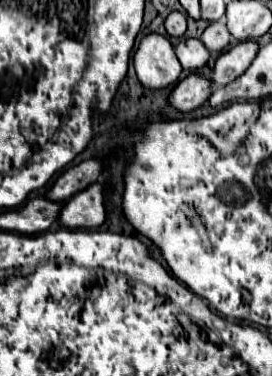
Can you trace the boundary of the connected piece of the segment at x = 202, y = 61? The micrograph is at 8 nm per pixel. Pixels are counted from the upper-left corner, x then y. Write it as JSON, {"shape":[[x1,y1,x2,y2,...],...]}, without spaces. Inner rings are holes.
{"shape":[[180,39,176,45,176,55,186,71,196,71,206,65,210,51,202,45,200,39]]}

